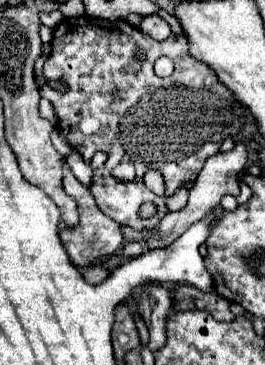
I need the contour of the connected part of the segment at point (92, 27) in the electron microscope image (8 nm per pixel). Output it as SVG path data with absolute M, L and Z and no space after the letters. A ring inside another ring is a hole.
M63 18L53 30L51 54L45 60L43 74L47 84L41 88L41 96L53 104L57 128L67 144L77 150L87 164L95 152L107 154L107 162L93 172L89 184L99 210L133 230L155 228L169 212L165 196L173 196L179 188L191 188L205 160L219 152L225 138L239 134L245 126L243 106L235 100L233 92L217 80L211 68L189 56L189 44L183 34L173 34L157 42L127 24L127 20ZM135 48L145 50L145 60L135 60ZM159 56L169 56L175 62L175 72L169 78L159 78L153 72ZM51 80L65 82L67 92L51 88ZM123 160L135 164L137 176L131 182L109 176ZM147 170L163 174L165 196L155 196L143 184ZM147 200L155 202L159 212L151 220L141 220L139 206Z

